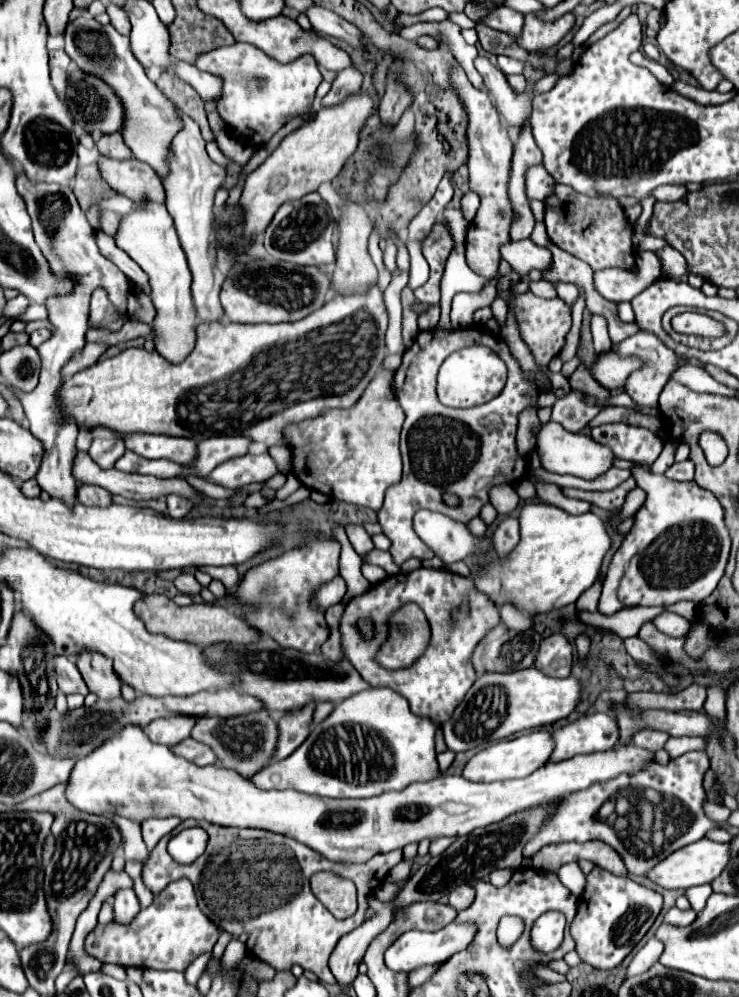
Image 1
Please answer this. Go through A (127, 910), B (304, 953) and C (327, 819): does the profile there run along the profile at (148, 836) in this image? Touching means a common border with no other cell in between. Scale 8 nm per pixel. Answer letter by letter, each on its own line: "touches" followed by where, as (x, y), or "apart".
A: apart
B: touches (164, 836)
C: touches (162, 817)

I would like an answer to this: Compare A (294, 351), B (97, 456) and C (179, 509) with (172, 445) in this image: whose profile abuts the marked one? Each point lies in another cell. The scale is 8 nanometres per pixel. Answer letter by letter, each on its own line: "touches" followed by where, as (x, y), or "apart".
A: touches (156, 433)
B: touches (120, 439)
C: apart

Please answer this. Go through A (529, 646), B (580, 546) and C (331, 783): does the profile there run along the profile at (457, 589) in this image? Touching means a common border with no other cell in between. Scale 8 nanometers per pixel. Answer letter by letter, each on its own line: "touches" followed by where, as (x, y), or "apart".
A: touches (475, 649)
B: touches (484, 592)
C: touches (408, 703)

